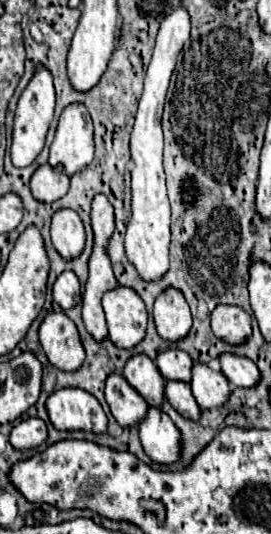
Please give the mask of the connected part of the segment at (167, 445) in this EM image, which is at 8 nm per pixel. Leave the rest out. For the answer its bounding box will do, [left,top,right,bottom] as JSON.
[139,408,181,464]

